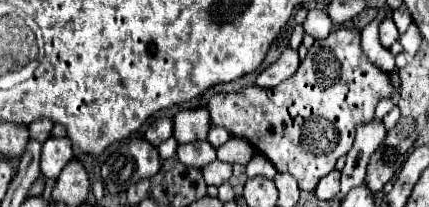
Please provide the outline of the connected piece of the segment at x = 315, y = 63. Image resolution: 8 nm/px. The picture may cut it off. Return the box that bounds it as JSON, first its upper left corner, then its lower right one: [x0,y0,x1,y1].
[208,29,394,191]

